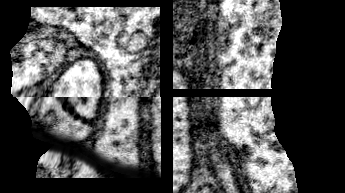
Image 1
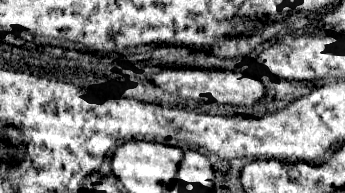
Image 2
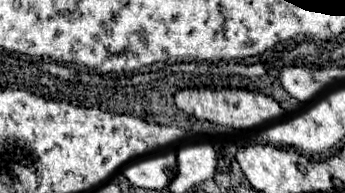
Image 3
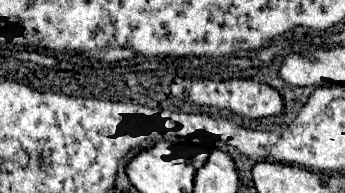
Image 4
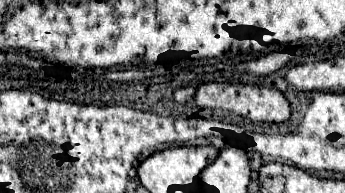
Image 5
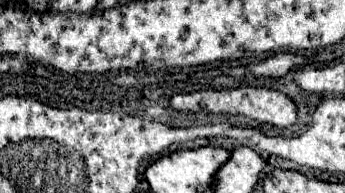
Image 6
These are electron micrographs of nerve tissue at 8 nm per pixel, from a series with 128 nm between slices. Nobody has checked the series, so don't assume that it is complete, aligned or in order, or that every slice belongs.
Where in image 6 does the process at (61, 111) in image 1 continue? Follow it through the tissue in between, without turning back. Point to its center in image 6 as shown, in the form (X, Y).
(236, 178)

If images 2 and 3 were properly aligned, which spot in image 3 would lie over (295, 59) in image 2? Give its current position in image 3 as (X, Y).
(304, 80)

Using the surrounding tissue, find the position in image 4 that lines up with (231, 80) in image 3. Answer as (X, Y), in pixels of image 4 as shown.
(226, 68)

